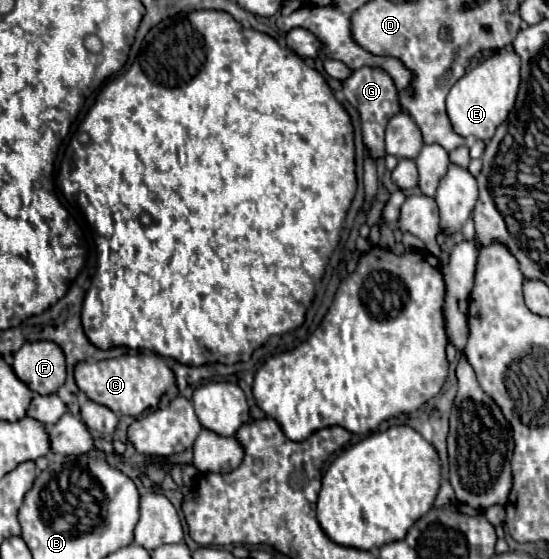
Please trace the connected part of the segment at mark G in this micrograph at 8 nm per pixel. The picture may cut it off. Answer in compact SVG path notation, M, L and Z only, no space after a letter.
M361 67L357 71L351 71L351 75L347 79L341 81L343 85L343 93L347 97L347 101L359 111L361 115L361 125L363 125L363 141L365 145L371 149L371 157L383 157L385 155L385 143L383 143L383 135L385 135L385 127L389 117L393 117L395 113L399 113L399 95L397 89L391 81L391 77L383 71L383 69L373 69L373 67Z

